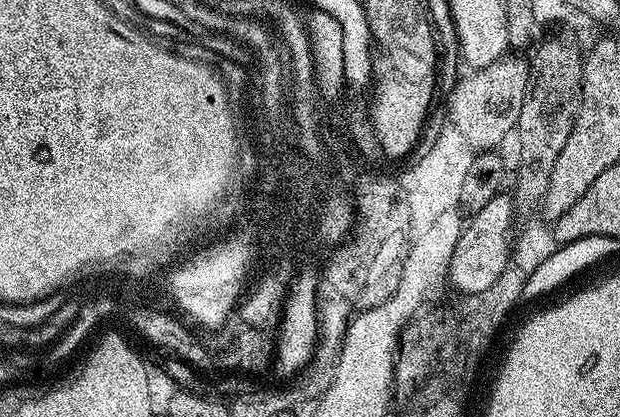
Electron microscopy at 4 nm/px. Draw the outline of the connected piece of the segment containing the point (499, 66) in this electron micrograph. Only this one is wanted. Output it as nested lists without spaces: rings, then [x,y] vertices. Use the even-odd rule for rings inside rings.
[[[507,53],[492,65],[471,70],[470,76],[465,76],[449,92],[450,119],[455,123],[451,124],[464,136],[467,148],[475,147],[473,150],[478,153],[493,152],[517,128],[520,107],[530,85],[530,64],[521,57],[518,53]]]

